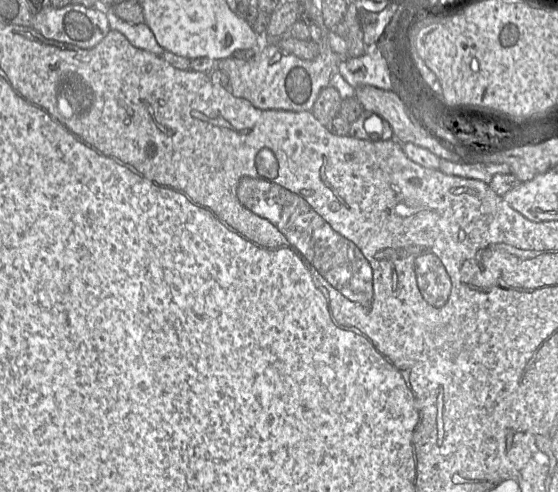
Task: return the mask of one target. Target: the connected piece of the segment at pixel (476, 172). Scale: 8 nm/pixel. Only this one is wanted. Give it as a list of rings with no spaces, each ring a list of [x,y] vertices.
[[[440,158],[439,169],[447,175],[472,178],[489,183],[496,174],[510,174],[506,163],[455,163]]]

